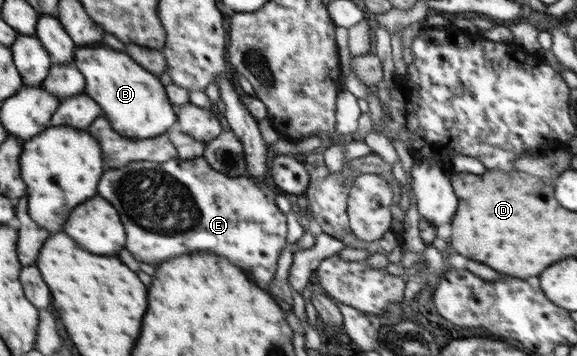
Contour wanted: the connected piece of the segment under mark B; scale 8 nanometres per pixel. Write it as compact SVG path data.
M106 45L80 47L75 55L76 67L86 77L85 93L102 107L112 127L126 139L152 139L170 132L179 121L177 108L167 95L158 75L136 63L132 55Z

